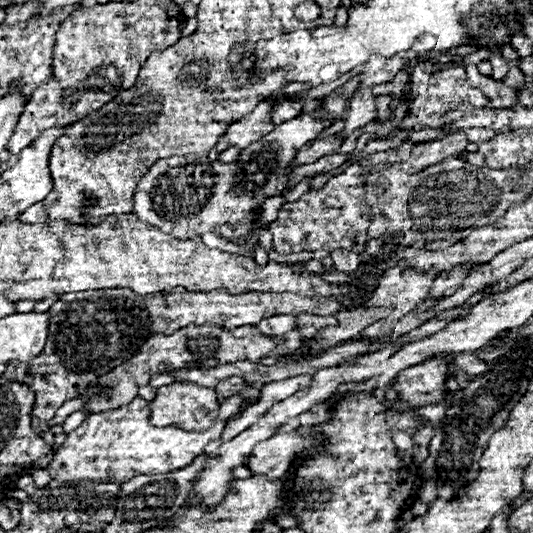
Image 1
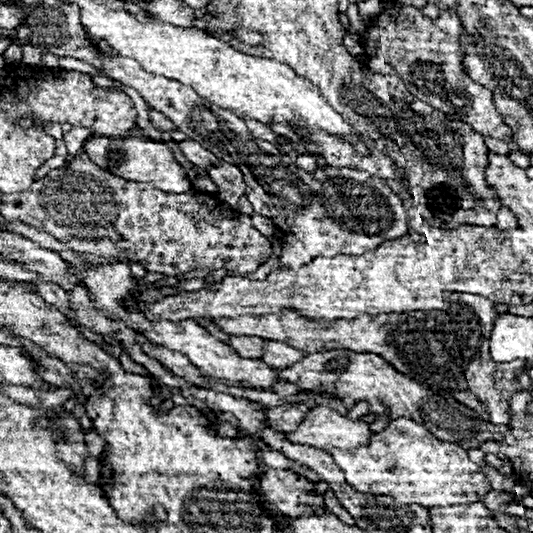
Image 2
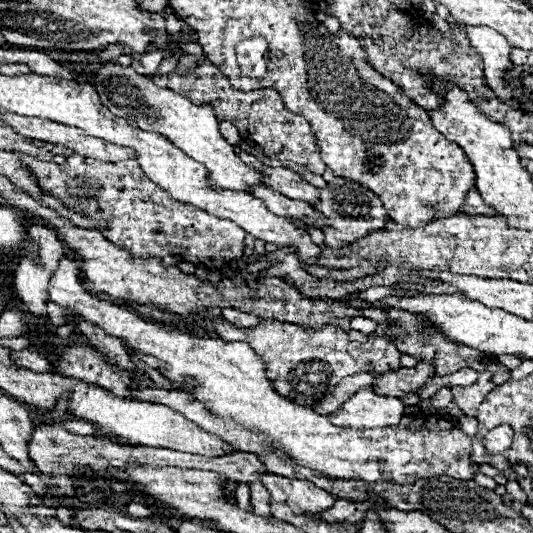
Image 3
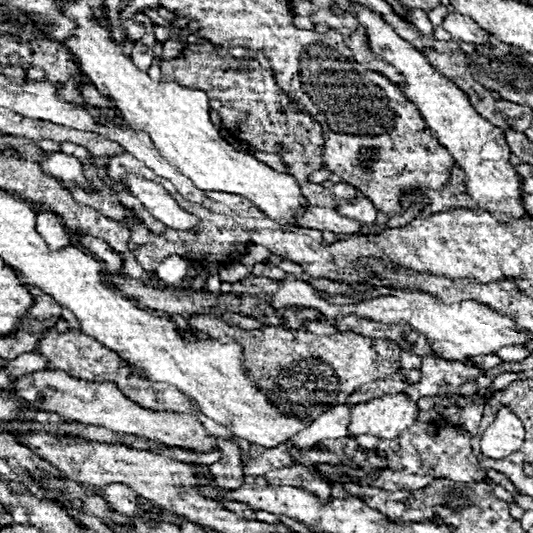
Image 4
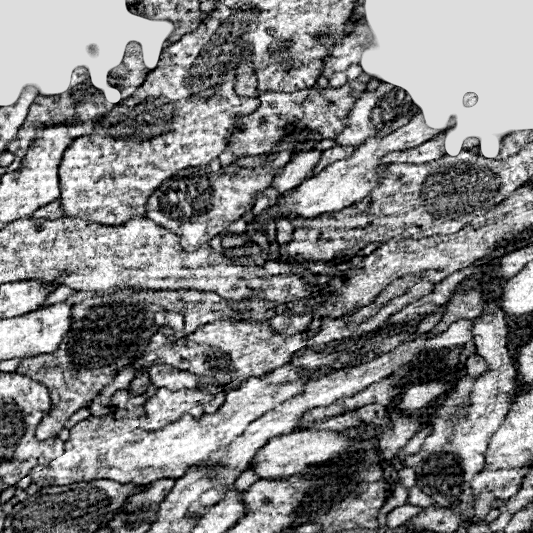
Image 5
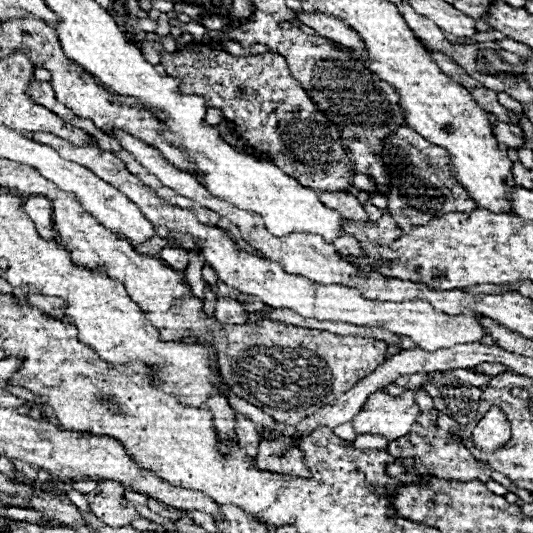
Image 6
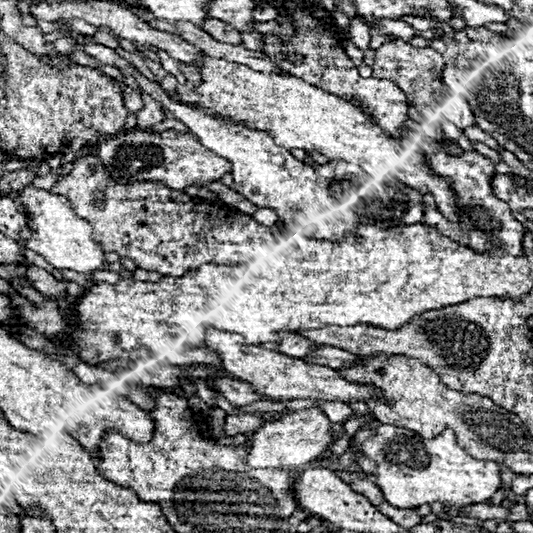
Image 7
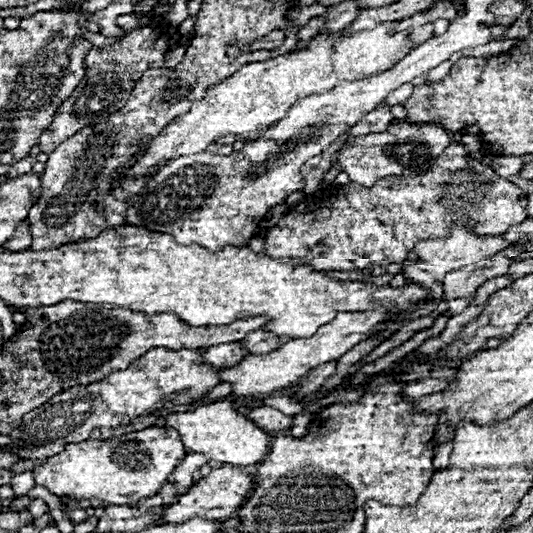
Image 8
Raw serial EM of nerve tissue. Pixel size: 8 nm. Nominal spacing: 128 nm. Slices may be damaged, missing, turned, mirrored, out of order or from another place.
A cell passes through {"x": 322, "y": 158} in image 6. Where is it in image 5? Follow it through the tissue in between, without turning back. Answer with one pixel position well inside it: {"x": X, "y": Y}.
{"x": 254, "y": 135}

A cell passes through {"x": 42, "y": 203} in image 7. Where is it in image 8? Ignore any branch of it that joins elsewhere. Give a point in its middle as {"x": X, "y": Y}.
{"x": 462, "y": 249}

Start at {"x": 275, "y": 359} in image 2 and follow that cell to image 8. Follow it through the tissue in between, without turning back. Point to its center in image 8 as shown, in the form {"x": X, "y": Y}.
{"x": 221, "y": 357}

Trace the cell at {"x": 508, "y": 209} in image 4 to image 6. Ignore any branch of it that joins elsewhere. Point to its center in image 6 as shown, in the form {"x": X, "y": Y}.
{"x": 436, "y": 107}

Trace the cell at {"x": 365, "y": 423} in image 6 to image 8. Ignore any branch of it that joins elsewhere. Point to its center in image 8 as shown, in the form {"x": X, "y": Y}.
{"x": 216, "y": 429}

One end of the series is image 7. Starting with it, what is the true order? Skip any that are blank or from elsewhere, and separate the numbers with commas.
7, 8, 2, 1, 5, 3, 4, 6

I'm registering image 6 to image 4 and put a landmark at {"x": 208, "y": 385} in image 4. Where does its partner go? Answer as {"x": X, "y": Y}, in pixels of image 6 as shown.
{"x": 201, "y": 382}

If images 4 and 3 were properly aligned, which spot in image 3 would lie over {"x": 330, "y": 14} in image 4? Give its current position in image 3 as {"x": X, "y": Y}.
{"x": 337, "y": 17}

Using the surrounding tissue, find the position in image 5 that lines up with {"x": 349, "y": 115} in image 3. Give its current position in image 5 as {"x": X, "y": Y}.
{"x": 190, "y": 112}

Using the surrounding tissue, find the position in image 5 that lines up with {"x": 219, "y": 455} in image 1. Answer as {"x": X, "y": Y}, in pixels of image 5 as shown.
{"x": 210, "y": 465}

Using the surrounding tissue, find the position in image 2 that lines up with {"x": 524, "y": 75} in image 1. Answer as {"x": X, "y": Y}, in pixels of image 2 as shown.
{"x": 9, "y": 78}

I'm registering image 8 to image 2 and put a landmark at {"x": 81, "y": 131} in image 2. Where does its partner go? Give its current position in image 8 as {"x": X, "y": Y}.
{"x": 461, "y": 120}

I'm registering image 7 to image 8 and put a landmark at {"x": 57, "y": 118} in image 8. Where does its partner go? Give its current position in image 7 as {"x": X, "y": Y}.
{"x": 486, "y": 116}

